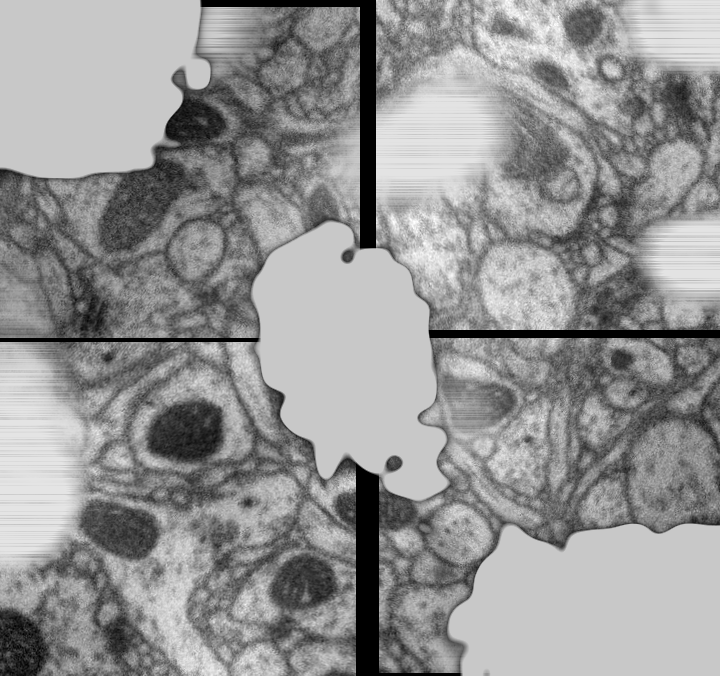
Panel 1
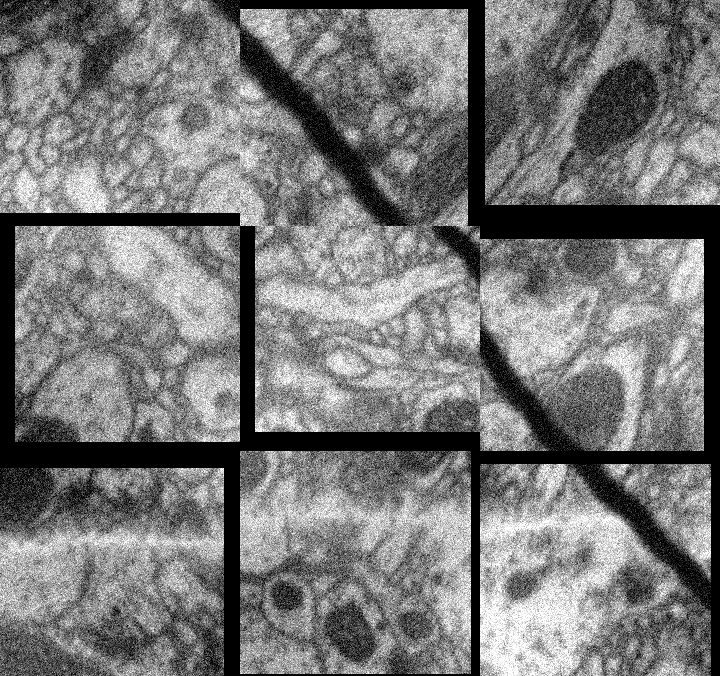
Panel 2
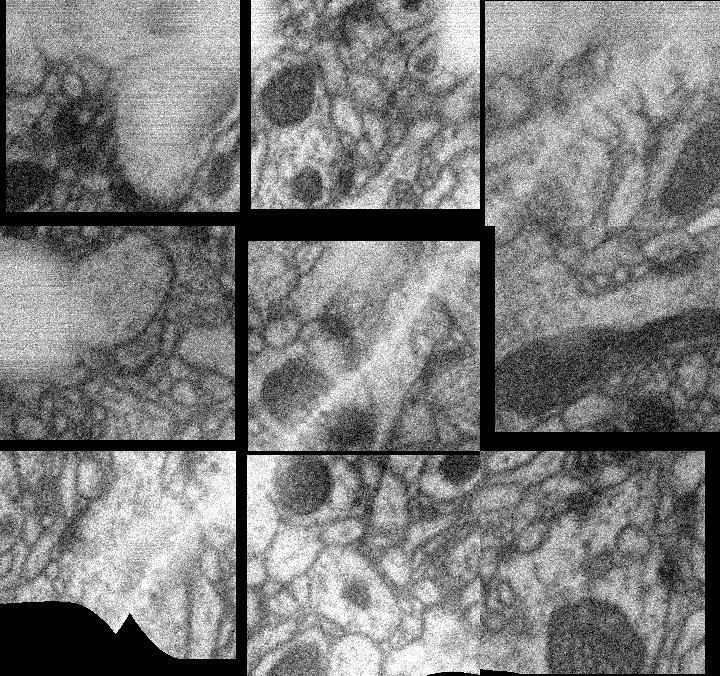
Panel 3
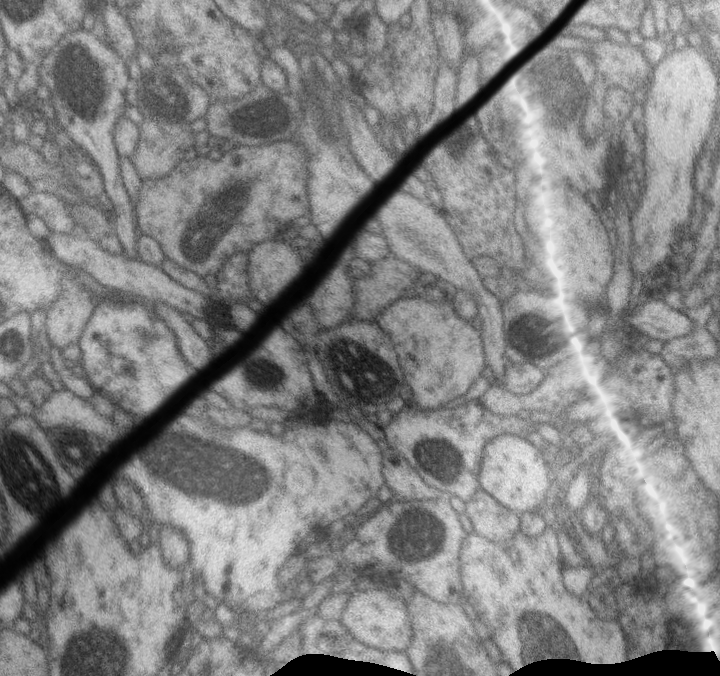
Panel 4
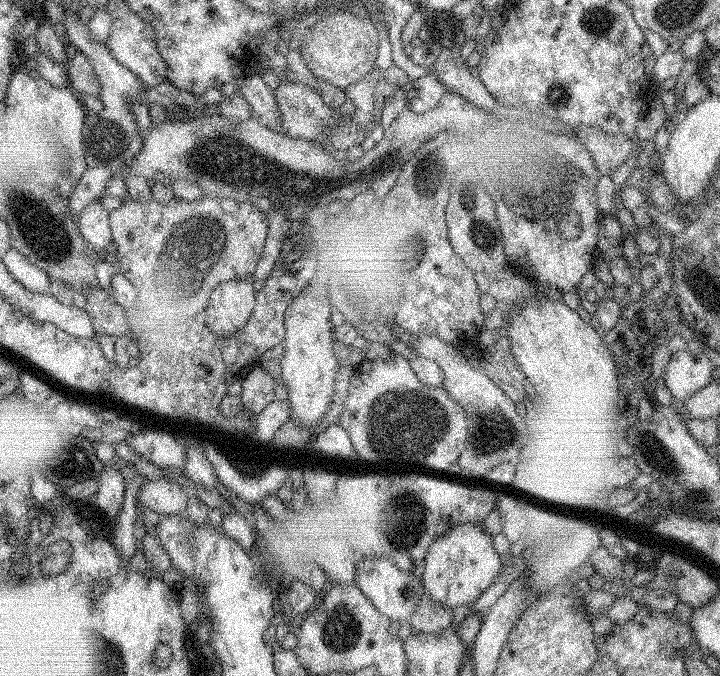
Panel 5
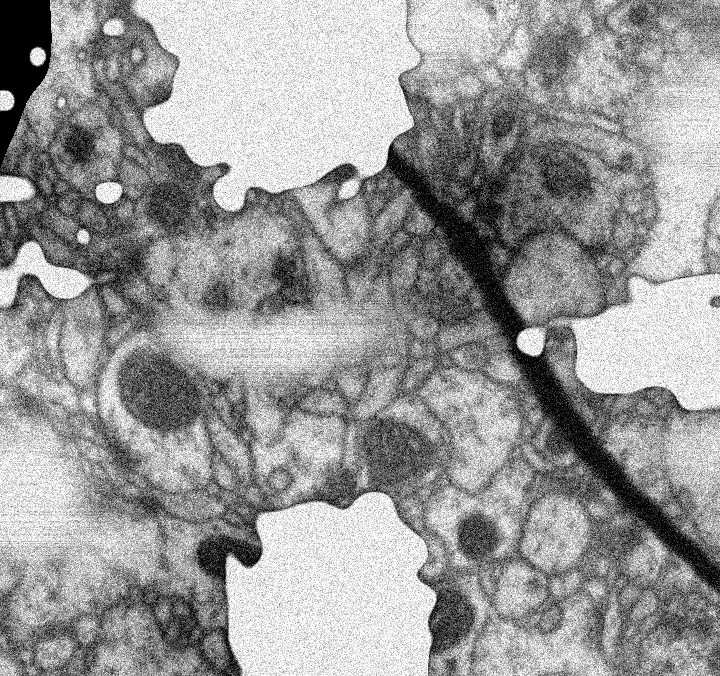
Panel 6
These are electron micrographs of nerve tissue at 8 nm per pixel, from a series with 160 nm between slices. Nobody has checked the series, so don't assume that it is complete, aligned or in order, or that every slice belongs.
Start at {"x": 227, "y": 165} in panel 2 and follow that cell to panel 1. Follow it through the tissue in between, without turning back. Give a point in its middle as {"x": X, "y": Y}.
{"x": 525, "y": 286}

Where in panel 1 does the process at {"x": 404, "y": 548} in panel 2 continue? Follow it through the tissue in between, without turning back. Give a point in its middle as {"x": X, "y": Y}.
{"x": 324, "y": 534}

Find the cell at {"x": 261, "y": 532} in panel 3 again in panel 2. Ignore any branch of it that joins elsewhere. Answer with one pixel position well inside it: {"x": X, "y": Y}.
{"x": 258, "y": 547}

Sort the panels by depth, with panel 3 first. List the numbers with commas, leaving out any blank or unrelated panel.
3, 5, 1, 4, 6, 2

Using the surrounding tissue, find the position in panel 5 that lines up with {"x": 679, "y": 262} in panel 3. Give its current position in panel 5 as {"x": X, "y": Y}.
{"x": 55, "y": 330}

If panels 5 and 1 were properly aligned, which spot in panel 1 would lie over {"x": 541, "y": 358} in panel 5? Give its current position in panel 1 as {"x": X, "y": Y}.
{"x": 524, "y": 319}

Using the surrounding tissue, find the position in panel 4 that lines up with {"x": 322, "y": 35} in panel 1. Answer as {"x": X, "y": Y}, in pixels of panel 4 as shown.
{"x": 384, "y": 17}

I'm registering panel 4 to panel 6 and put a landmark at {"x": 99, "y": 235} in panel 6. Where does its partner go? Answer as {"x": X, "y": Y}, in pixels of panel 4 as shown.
{"x": 89, "y": 180}

